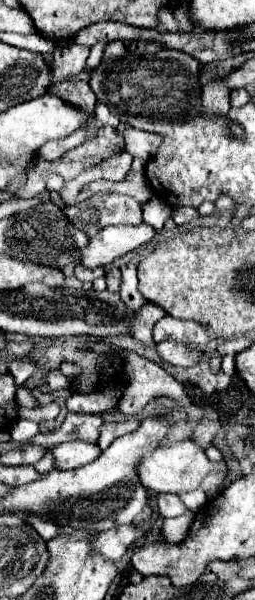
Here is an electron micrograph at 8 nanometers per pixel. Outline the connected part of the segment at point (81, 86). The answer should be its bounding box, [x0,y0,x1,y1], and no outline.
[49,78,103,138]

